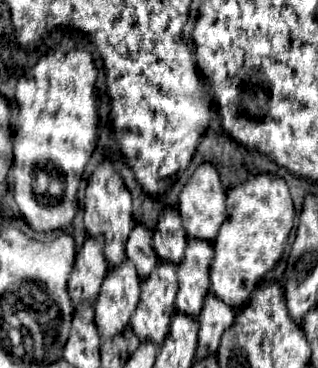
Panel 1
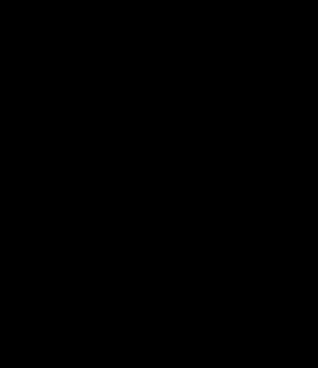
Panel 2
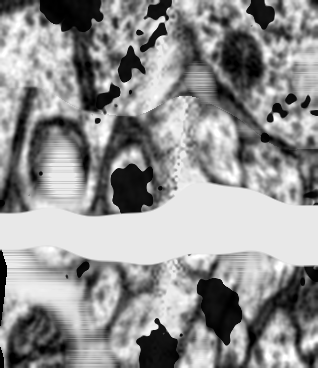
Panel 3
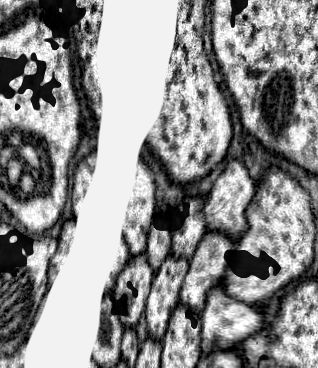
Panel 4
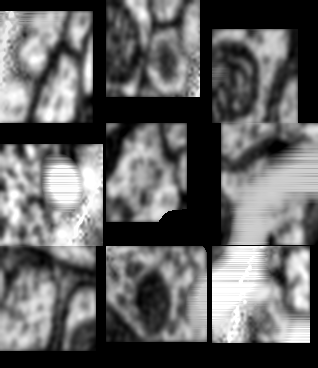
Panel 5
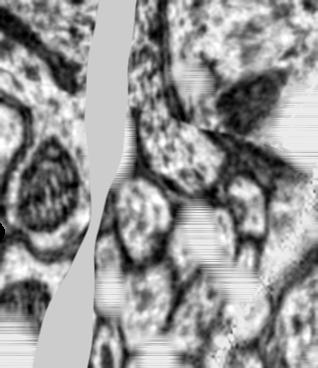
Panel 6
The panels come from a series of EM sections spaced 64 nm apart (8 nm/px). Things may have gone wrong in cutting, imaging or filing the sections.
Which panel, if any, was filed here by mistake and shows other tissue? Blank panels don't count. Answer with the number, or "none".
none

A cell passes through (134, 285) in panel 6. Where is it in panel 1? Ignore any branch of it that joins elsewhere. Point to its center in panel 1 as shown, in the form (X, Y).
(119, 299)

